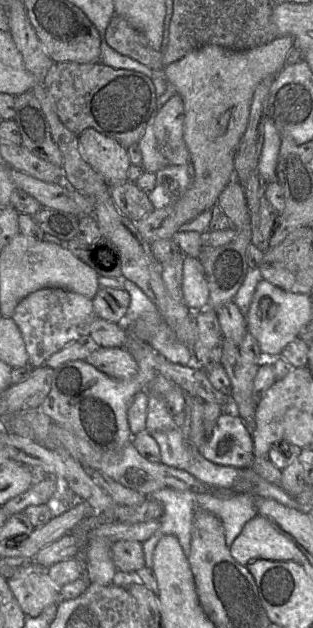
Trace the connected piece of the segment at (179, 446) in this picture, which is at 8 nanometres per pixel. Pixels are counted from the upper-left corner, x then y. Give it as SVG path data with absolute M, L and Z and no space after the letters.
M182 429L154 431L151 435L159 445L163 464L187 471L208 487L233 490L240 473L249 472L249 469L222 466L207 460L186 440Z

